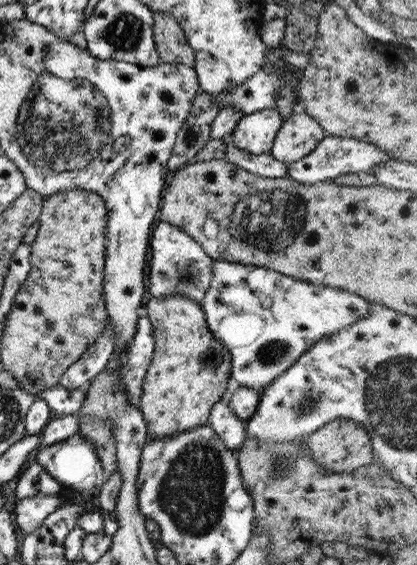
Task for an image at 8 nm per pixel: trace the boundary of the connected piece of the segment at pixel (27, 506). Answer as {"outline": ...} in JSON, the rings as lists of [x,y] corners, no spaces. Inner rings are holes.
{"outline":[[[38,493],[32,498],[19,499],[16,508],[16,522],[23,534],[38,529],[44,519],[60,506],[61,500],[57,494]]]}

